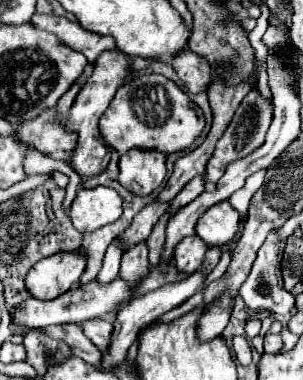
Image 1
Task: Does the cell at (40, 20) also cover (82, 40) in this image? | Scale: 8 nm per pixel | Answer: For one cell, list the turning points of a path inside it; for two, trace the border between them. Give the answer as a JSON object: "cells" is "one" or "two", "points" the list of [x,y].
{"cells":"one","points":[[58,29]]}

